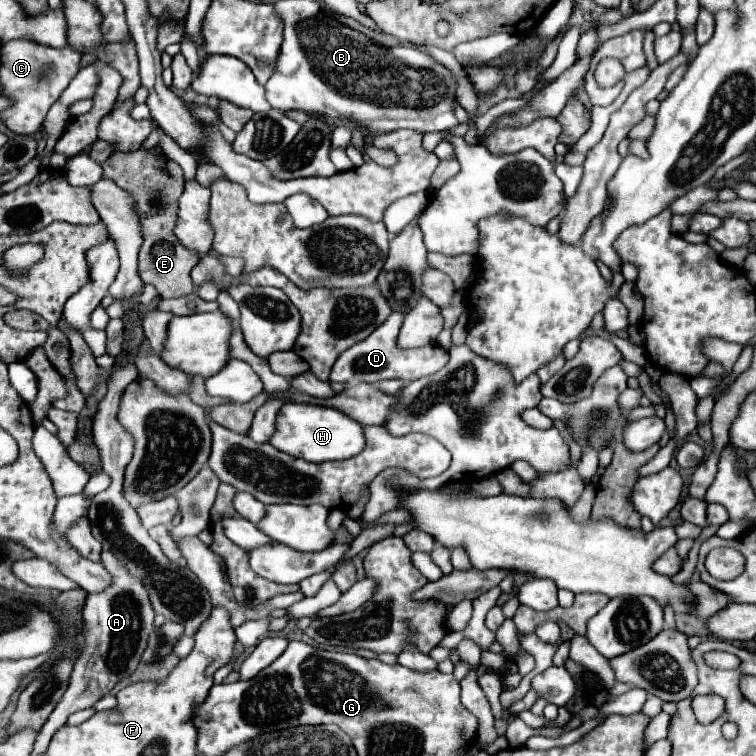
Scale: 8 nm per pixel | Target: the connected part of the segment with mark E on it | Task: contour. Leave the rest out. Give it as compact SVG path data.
M140 148L140 150L134 150L134 154L118 154L118 158L106 160L102 168L104 168L104 178L112 178L124 192L128 192L132 196L134 212L140 216L144 242L142 242L140 254L138 254L138 268L140 268L142 282L152 284L160 292L160 298L178 298L178 296L190 294L194 290L190 270L196 266L196 262L200 258L198 258L198 254L186 250L172 232L176 218L178 218L178 198L184 192L182 168L178 164L174 164L164 152L158 152L156 148Z

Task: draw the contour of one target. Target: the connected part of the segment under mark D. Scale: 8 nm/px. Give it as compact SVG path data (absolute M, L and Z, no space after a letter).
M392 312L388 316L388 320L384 324L380 324L368 338L350 346L348 350L344 350L332 368L330 380L344 382L344 384L360 384L360 382L374 384L380 380L398 378L398 380L410 382L410 380L418 380L418 378L424 378L428 374L438 372L448 362L448 352L440 344L426 344L426 346L408 348L408 350L400 348L396 344L396 338L398 338L402 320L404 320L402 312Z

